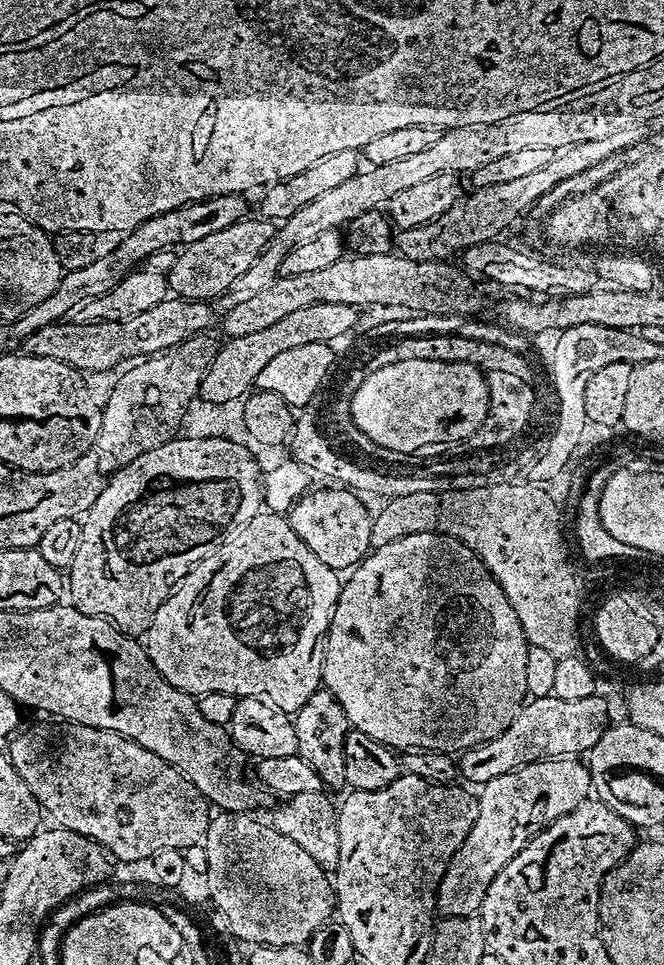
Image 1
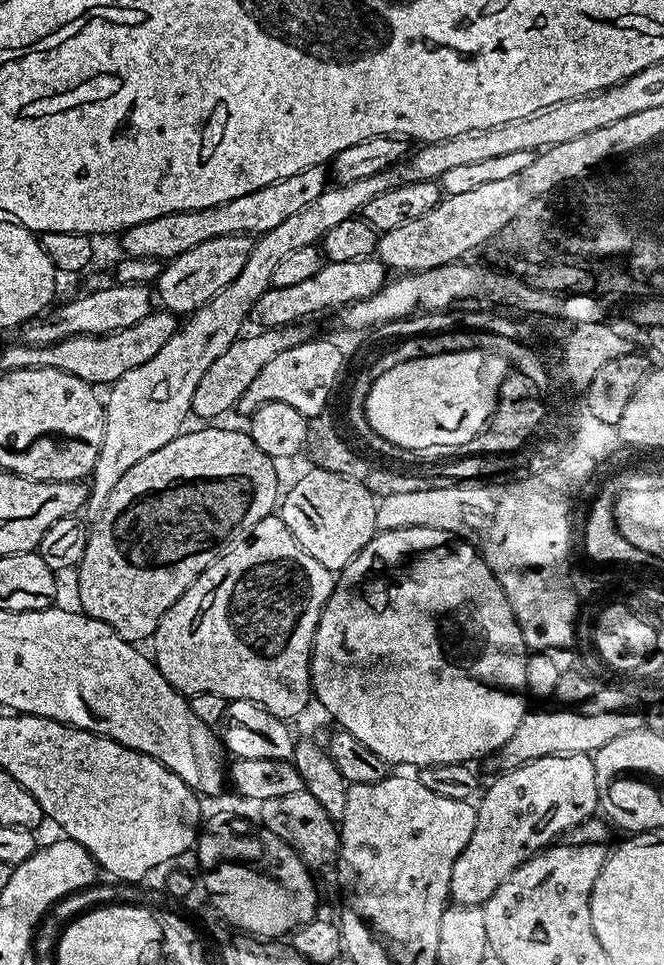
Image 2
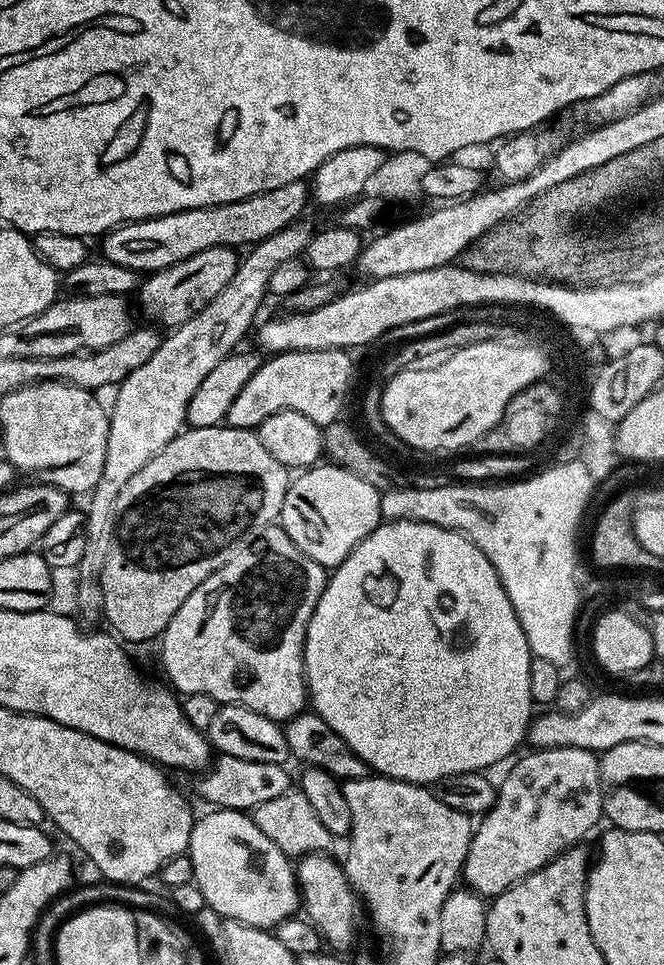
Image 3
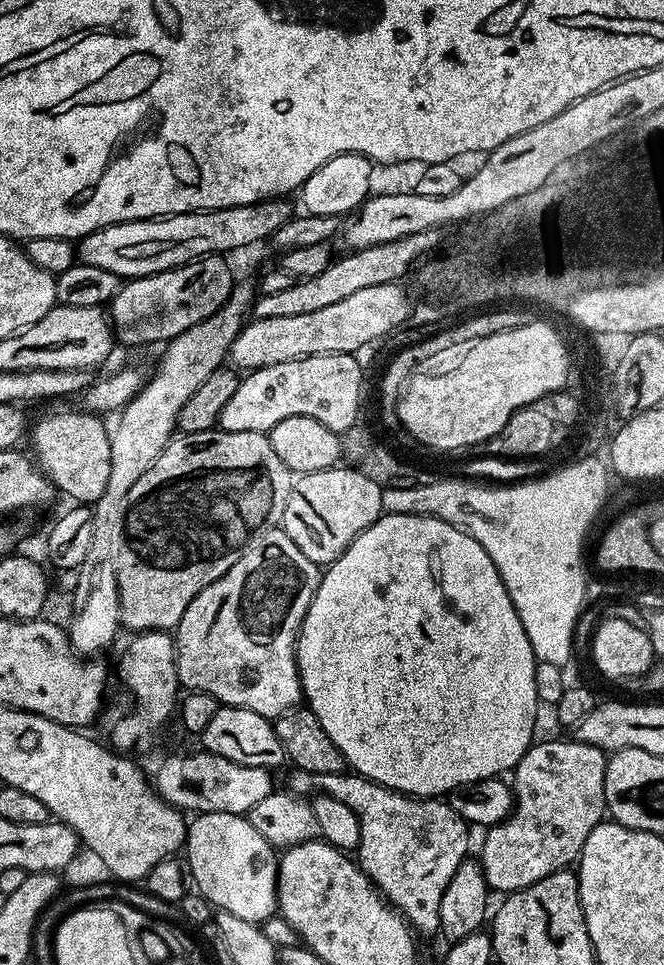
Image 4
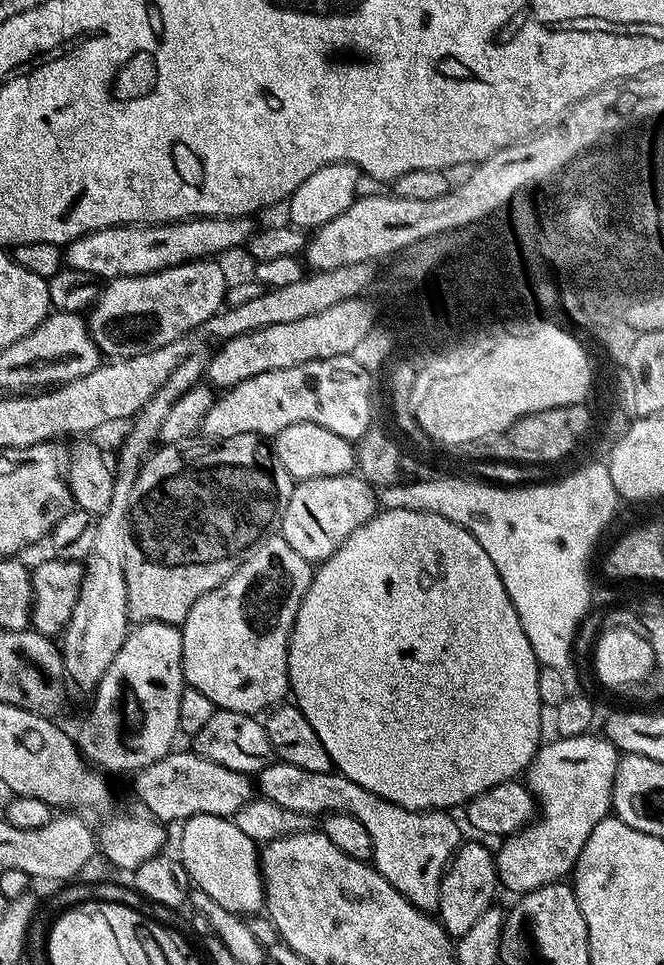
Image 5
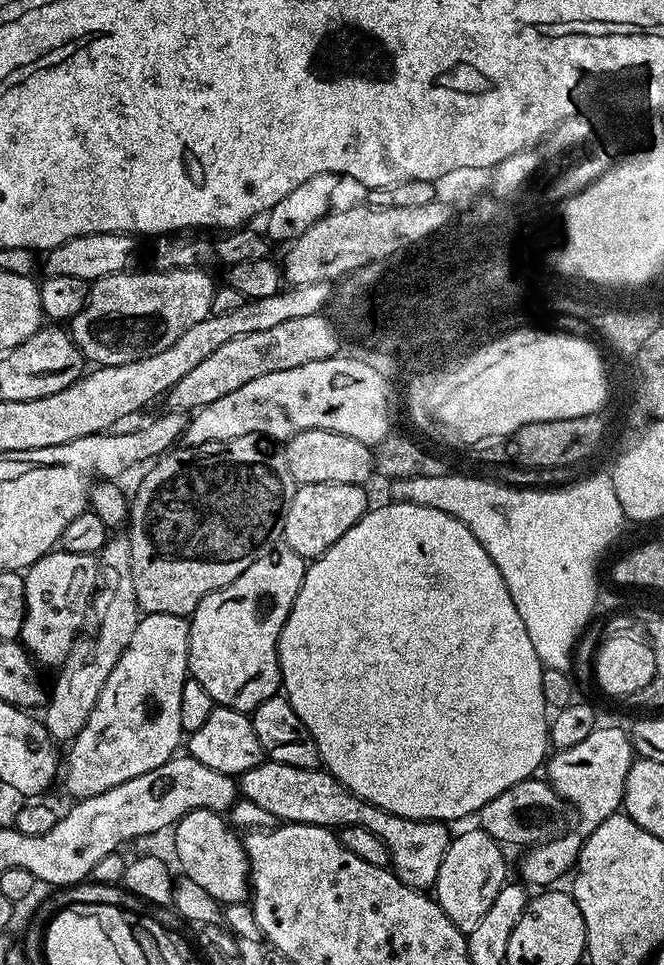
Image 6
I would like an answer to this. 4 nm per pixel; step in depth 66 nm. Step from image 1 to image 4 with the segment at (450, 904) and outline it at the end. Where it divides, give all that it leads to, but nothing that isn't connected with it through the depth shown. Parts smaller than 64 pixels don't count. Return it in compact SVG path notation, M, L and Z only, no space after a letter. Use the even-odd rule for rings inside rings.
M569 738L569 740L544 740L533 743L531 748L526 750L526 754L518 761L514 769L514 775L511 777L512 795L514 797L514 807L508 817L501 824L493 824L491 828L483 833L484 845L480 848L478 859L484 867L484 877L488 883L489 889L493 893L511 894L522 890L526 886L534 886L534 882L542 882L542 878L546 878L555 872L563 872L569 866L575 865L580 858L580 851L586 842L586 838L590 838L590 830L594 830L594 826L598 826L606 816L606 805L604 802L604 787L606 786L606 766L608 765L608 756L604 749L596 748L592 744L584 744L581 740Z

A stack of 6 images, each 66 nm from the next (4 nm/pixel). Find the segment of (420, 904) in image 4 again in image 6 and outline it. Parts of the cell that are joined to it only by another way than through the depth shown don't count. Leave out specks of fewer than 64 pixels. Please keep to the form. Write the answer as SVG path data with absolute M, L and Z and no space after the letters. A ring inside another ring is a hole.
M265 759L258 766L246 770L238 777L238 792L243 799L262 806L274 814L277 821L289 824L317 824L323 828L339 830L341 828L365 828L370 830L382 842L386 842L386 850L392 859L390 868L396 877L406 886L428 890L435 885L438 878L438 870L442 866L442 858L446 854L450 843L449 825L438 820L411 820L402 818L398 814L390 814L362 798L358 798L350 790L346 790L327 770L315 768L299 768L298 766L286 766L270 759Z

